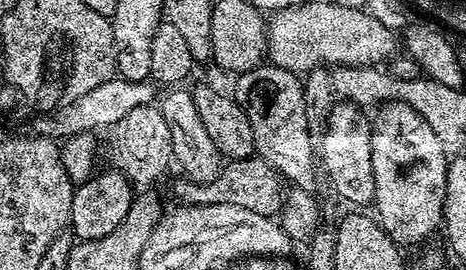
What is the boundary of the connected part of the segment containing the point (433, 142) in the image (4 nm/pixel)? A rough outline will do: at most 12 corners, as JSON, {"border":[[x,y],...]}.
{"border":[[406,103],[373,111],[372,203],[400,248],[439,233],[448,149]]}

